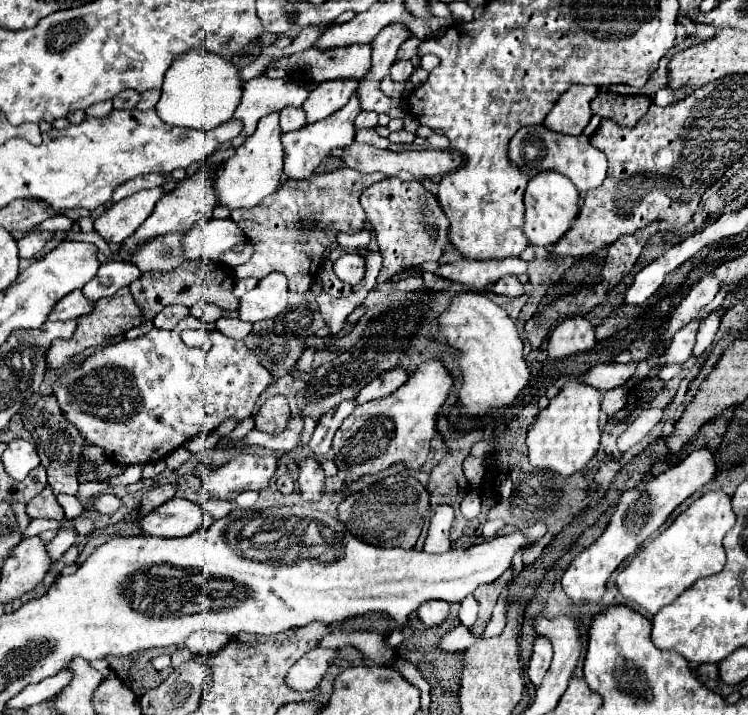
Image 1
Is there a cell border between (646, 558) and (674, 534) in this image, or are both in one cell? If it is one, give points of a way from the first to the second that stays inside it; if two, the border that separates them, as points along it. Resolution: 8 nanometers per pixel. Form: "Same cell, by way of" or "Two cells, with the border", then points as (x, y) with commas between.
Same cell, by way of (660, 546)

